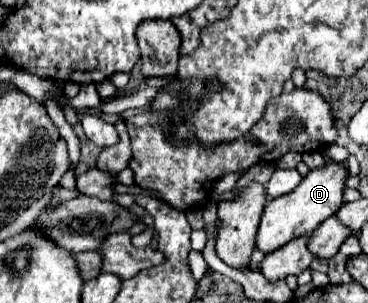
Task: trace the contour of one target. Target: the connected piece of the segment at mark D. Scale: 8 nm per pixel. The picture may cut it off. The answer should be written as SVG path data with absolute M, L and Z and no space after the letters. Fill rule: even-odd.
M326 160L324 166L310 170L290 194L284 194L276 200L268 200L268 208L264 208L264 216L260 220L260 228L256 234L256 248L268 254L284 246L292 238L308 236L310 232L314 232L326 218L334 216L338 208L344 204L342 194L344 194L348 176L350 172L346 162Z

